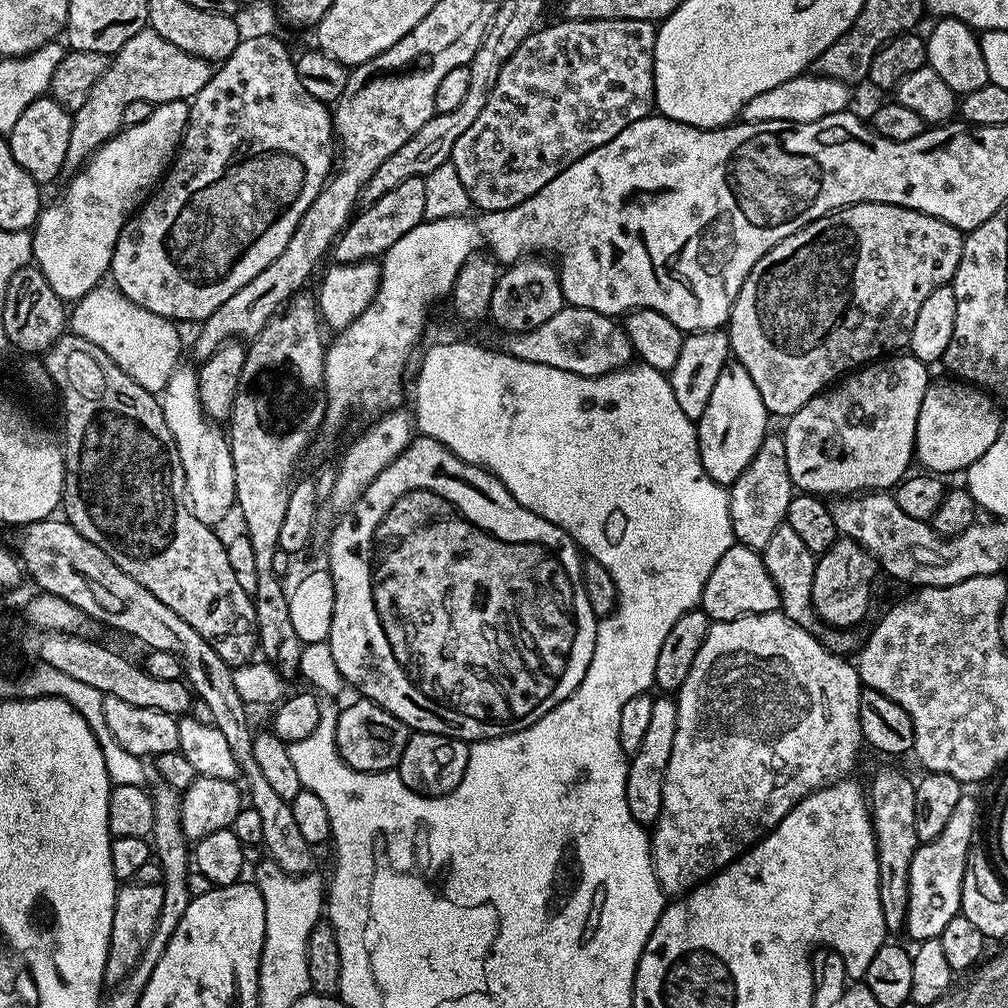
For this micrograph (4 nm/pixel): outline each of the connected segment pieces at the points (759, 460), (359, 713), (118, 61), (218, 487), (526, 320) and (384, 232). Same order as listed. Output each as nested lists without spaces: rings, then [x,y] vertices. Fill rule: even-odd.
[[[769,431],[762,446],[758,446],[758,454],[754,454],[750,466],[746,466],[746,470],[742,470],[728,488],[730,526],[735,543],[763,550],[774,530],[787,521],[793,495],[790,466],[786,466],[786,442],[779,431]]]
[[[356,698],[353,704],[341,707],[336,714],[338,754],[346,766],[359,772],[391,772],[399,769],[402,750],[406,750],[409,735],[410,729],[402,721],[373,700]]]
[[[145,26],[138,30],[138,34],[130,38],[130,42],[126,42],[114,53],[102,78],[94,82],[86,102],[82,102],[79,110],[72,113],[65,169],[79,169],[93,152],[98,151],[111,136],[125,127],[122,110],[126,110],[130,102],[141,100],[155,106],[175,100],[191,101],[202,90],[202,86],[210,82],[213,71],[213,65],[209,61],[186,54],[186,50],[178,50],[174,42],[166,42],[166,38],[162,38],[162,34],[158,34],[153,28]]]
[[[177,366],[170,374],[170,382],[165,386],[162,393],[162,403],[164,406],[164,417],[166,426],[170,426],[170,434],[173,435],[174,442],[177,443],[178,457],[182,462],[182,470],[185,474],[185,490],[188,507],[191,508],[193,516],[198,521],[211,526],[219,526],[228,516],[228,511],[233,511],[236,503],[236,483],[234,482],[234,462],[232,461],[232,447],[228,444],[227,435],[220,432],[219,427],[214,426],[213,421],[204,415],[200,405],[200,387],[196,381],[197,369]]]
[[[525,258],[505,267],[499,273],[494,286],[491,319],[496,319],[505,329],[505,333],[532,332],[542,322],[554,318],[558,310],[566,307],[566,301],[560,285],[560,273],[547,264],[544,258]]]
[[[423,176],[406,178],[399,186],[394,186],[390,194],[382,194],[375,202],[367,205],[363,210],[353,215],[349,225],[336,237],[334,258],[336,264],[362,263],[363,260],[373,260],[383,257],[384,253],[402,238],[402,234],[410,234],[414,226],[418,226],[424,219],[426,182]]]

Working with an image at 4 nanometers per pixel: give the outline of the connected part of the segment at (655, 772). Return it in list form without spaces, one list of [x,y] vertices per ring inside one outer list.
[[[668,694],[657,695],[654,699],[654,714],[650,714],[650,726],[646,729],[646,735],[642,737],[642,746],[631,753],[628,760],[628,777],[626,778],[626,806],[630,806],[630,814],[642,825],[655,825],[656,819],[662,810],[662,786],[666,766],[670,762],[670,750],[674,750],[674,730],[678,730],[678,706],[675,699]]]

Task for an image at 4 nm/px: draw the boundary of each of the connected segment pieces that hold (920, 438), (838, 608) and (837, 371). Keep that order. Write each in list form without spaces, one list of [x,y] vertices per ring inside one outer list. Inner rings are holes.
[[[947,379],[929,383],[916,423],[914,456],[921,469],[932,474],[963,473],[994,446],[1002,423],[1001,409],[989,393],[959,379]]]
[[[838,538],[825,552],[819,553],[814,570],[812,605],[816,615],[829,628],[852,630],[868,612],[872,600],[872,583],[878,576],[876,559],[858,542]]]
[[[851,204],[848,208],[838,208],[835,212],[829,212],[827,216],[810,222],[805,228],[790,234],[790,238],[778,242],[769,252],[762,254],[762,258],[754,262],[746,282],[742,282],[742,290],[738,290],[738,298],[732,307],[726,331],[731,355],[739,364],[746,366],[746,374],[754,378],[754,386],[758,386],[758,394],[762,394],[762,402],[768,413],[773,417],[792,416],[799,408],[806,406],[806,402],[819,396],[825,388],[839,381],[845,374],[907,349],[922,302],[926,302],[926,298],[930,298],[934,290],[951,285],[952,275],[958,270],[958,262],[962,258],[964,237],[965,233],[950,222],[939,220],[930,214],[922,214],[918,210],[910,210],[897,204]]]

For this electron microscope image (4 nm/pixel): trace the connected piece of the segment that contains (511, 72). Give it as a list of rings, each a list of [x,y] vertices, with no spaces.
[[[561,19],[559,23],[537,28],[510,54],[510,62],[502,66],[482,114],[454,142],[451,162],[480,212],[497,212],[526,202],[546,182],[558,178],[566,166],[578,162],[590,150],[606,146],[610,138],[618,138],[630,122],[653,115],[657,29],[653,21]]]

